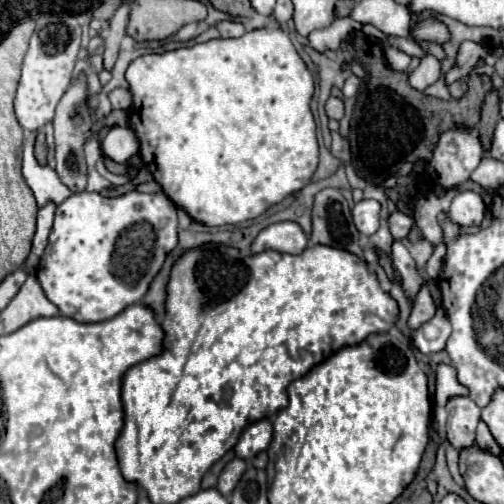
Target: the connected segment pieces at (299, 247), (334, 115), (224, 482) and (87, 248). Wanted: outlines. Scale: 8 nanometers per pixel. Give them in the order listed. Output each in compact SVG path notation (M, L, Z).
M285 221L265 227L251 243L251 253L255 255L263 251L279 251L279 253L297 255L305 249L305 245L307 245L307 237L301 231L301 227L293 221Z
M329 97L327 105L325 105L325 111L327 111L329 119L341 119L343 113L345 113L345 103L337 97Z
M233 459L233 461L229 461L229 463L223 467L223 471L221 471L221 475L219 475L219 481L217 481L217 489L221 491L221 495L225 495L225 497L231 495L233 487L235 487L237 481L241 479L245 467L247 467L247 463L245 463L243 459Z
M131 191L131 193L125 193L125 195L119 195L119 197L113 197L113 199L107 199L107 197L101 197L99 193L75 193L71 195L69 199L65 199L61 205L57 205L57 211L55 211L55 223L53 223L53 229L51 229L51 235L49 235L49 243L45 247L45 253L37 265L37 279L47 295L47 299L51 303L55 303L59 307L59 313L69 317L69 319L75 319L79 323L99 323L99 321L107 321L107 319L113 319L115 315L119 315L125 307L133 305L133 303L139 303L143 297L145 297L145 291L149 289L149 283L153 283L153 279L157 277L157 273L161 271L165 259L167 259L167 253L173 251L177 245L177 209L175 205L167 199L165 193L155 193L155 195L149 195L149 193L139 193L139 191Z

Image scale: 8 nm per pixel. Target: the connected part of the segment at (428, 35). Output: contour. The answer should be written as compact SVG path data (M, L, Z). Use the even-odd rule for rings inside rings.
M423 21L421 25L413 27L413 35L421 37L421 39L429 39L435 43L443 43L449 39L449 31L445 25L437 23L437 21Z

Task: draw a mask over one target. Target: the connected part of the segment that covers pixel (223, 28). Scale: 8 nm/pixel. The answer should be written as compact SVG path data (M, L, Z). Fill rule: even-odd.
M221 21L217 27L221 37L241 37L245 33L245 25L237 21Z

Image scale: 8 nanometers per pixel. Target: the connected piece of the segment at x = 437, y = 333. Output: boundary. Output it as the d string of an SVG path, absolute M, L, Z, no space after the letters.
M443 309L437 311L437 315L423 323L419 329L415 329L411 333L411 339L413 339L413 345L423 353L423 355L431 355L431 353L437 353L441 349L445 349L445 343L451 335L451 325L449 325L449 319L445 315Z

